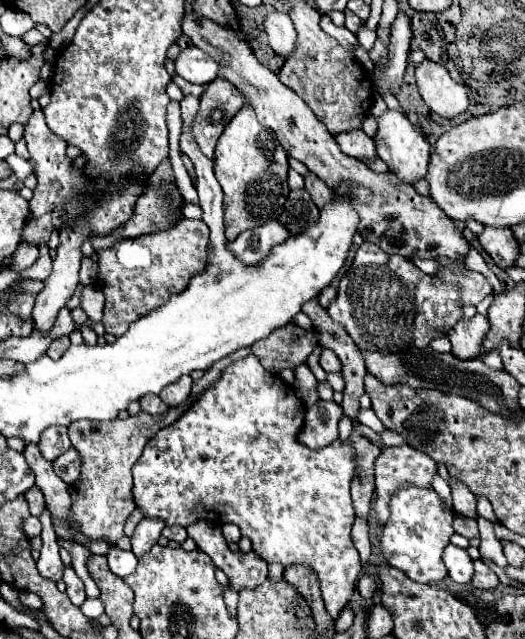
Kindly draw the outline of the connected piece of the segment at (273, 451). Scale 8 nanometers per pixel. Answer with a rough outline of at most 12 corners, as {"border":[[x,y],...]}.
{"border":[[235,361],[133,465],[167,527],[233,523],[309,567],[335,621],[363,569],[349,441]]}

